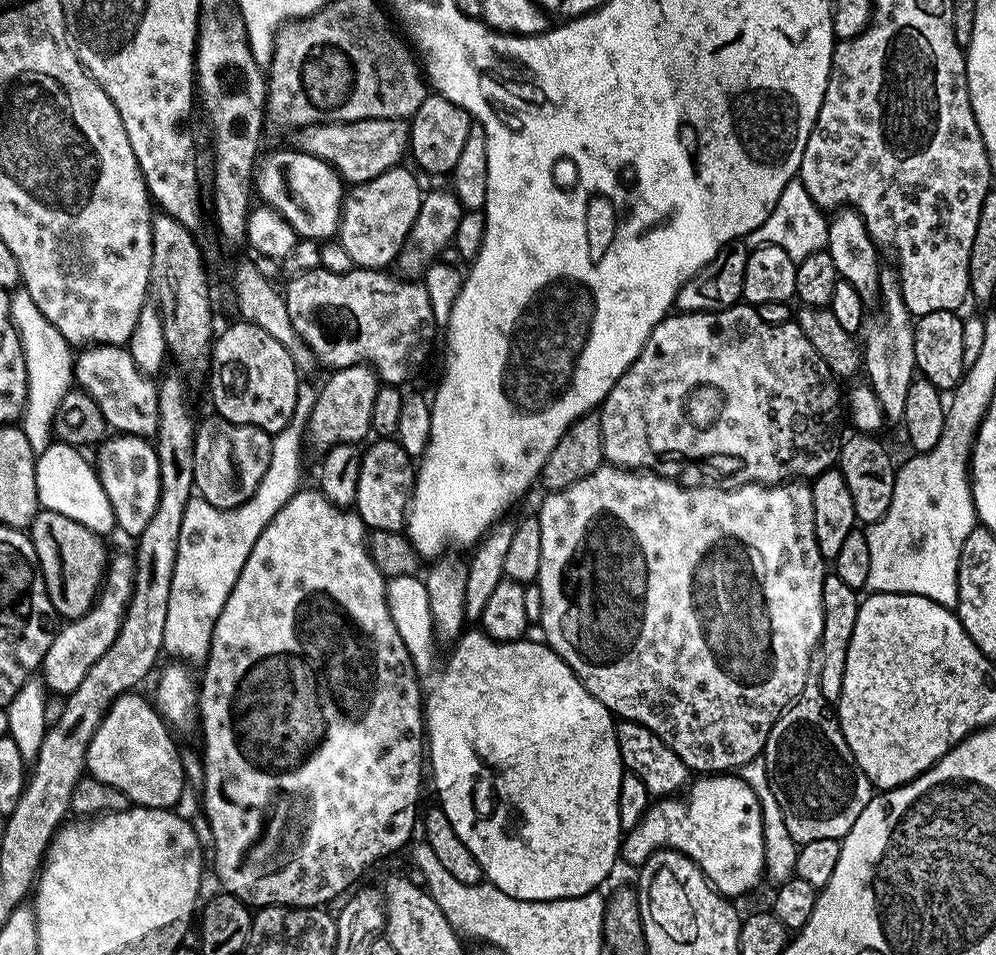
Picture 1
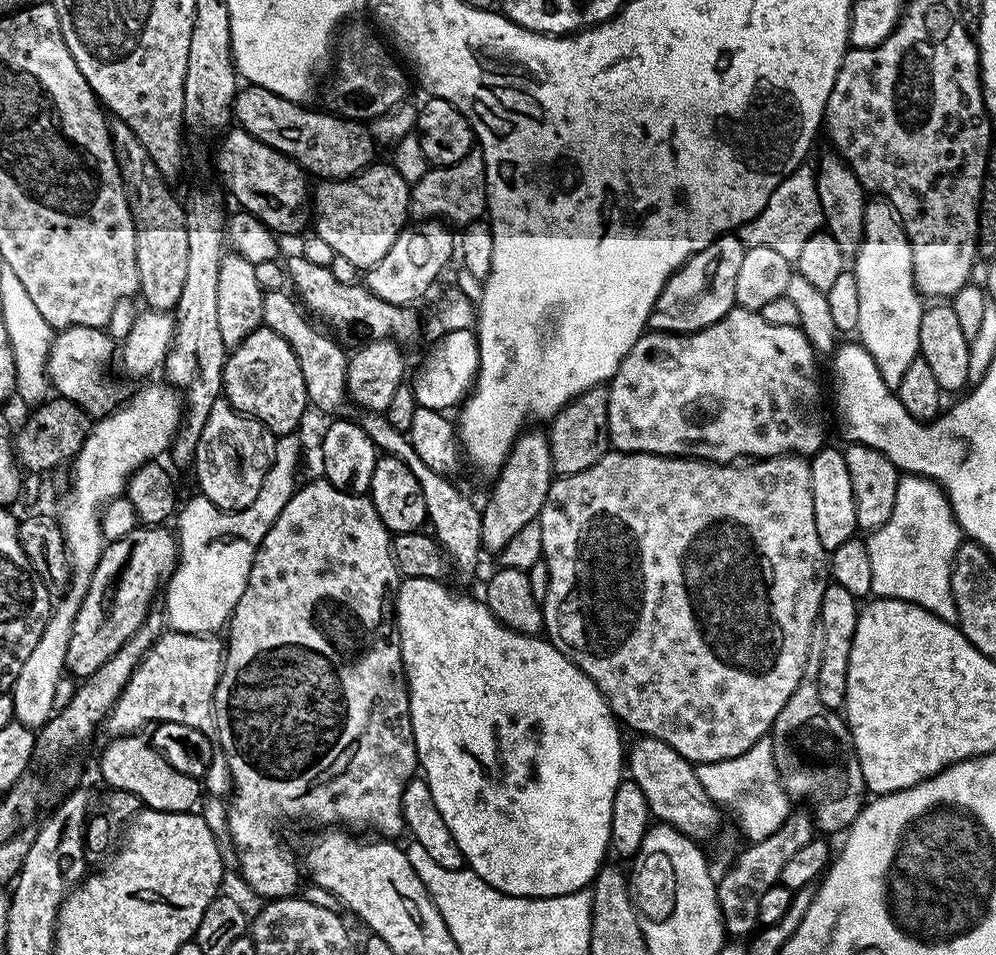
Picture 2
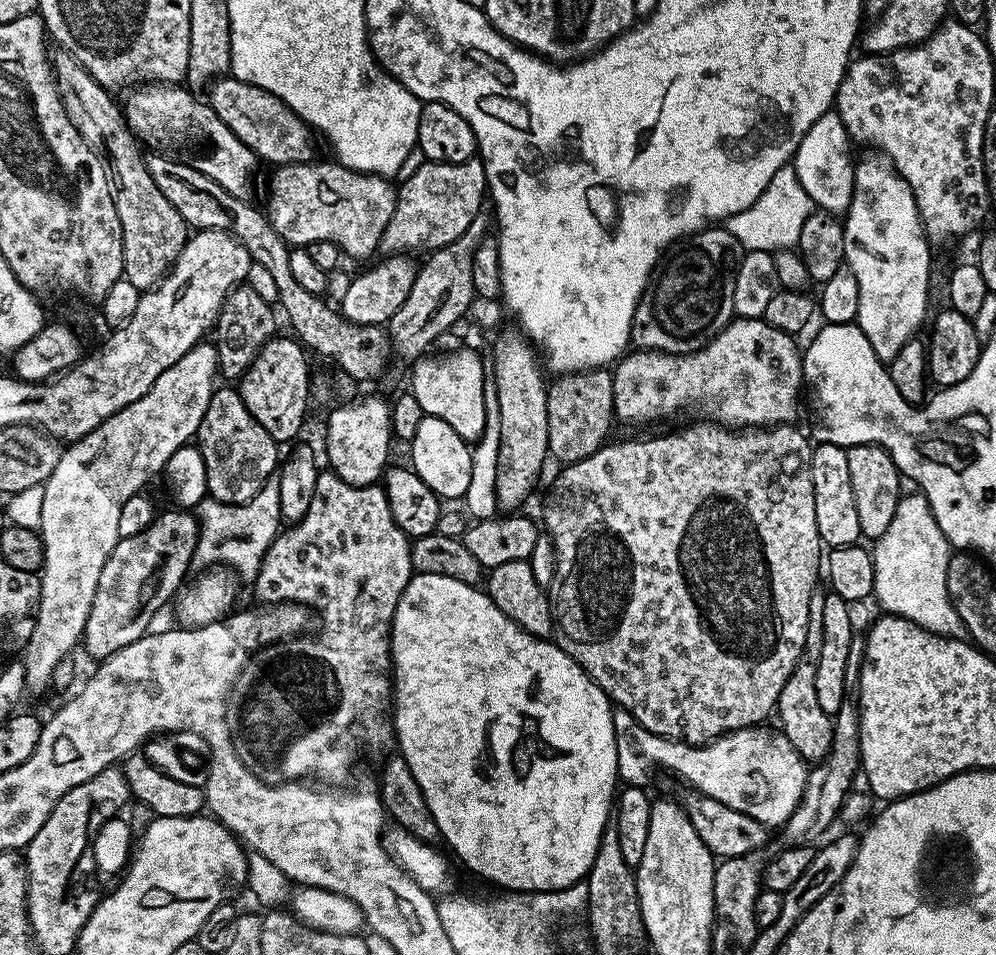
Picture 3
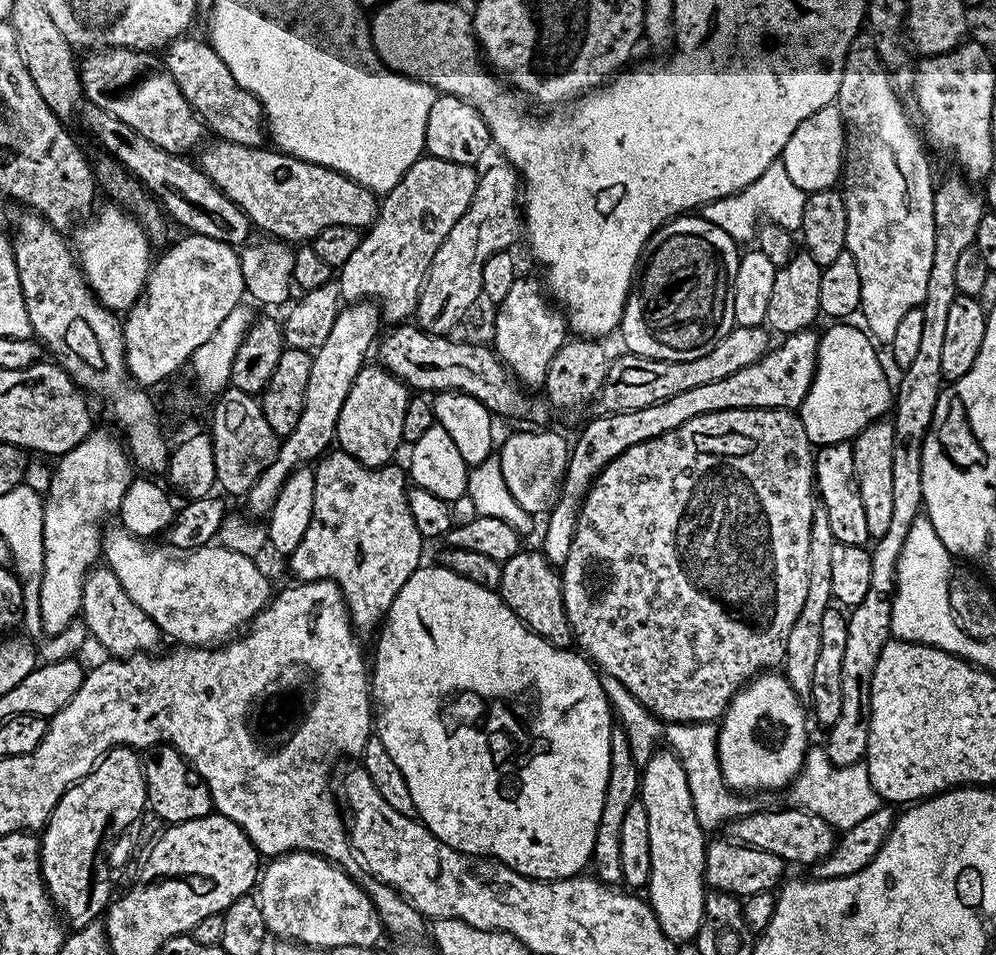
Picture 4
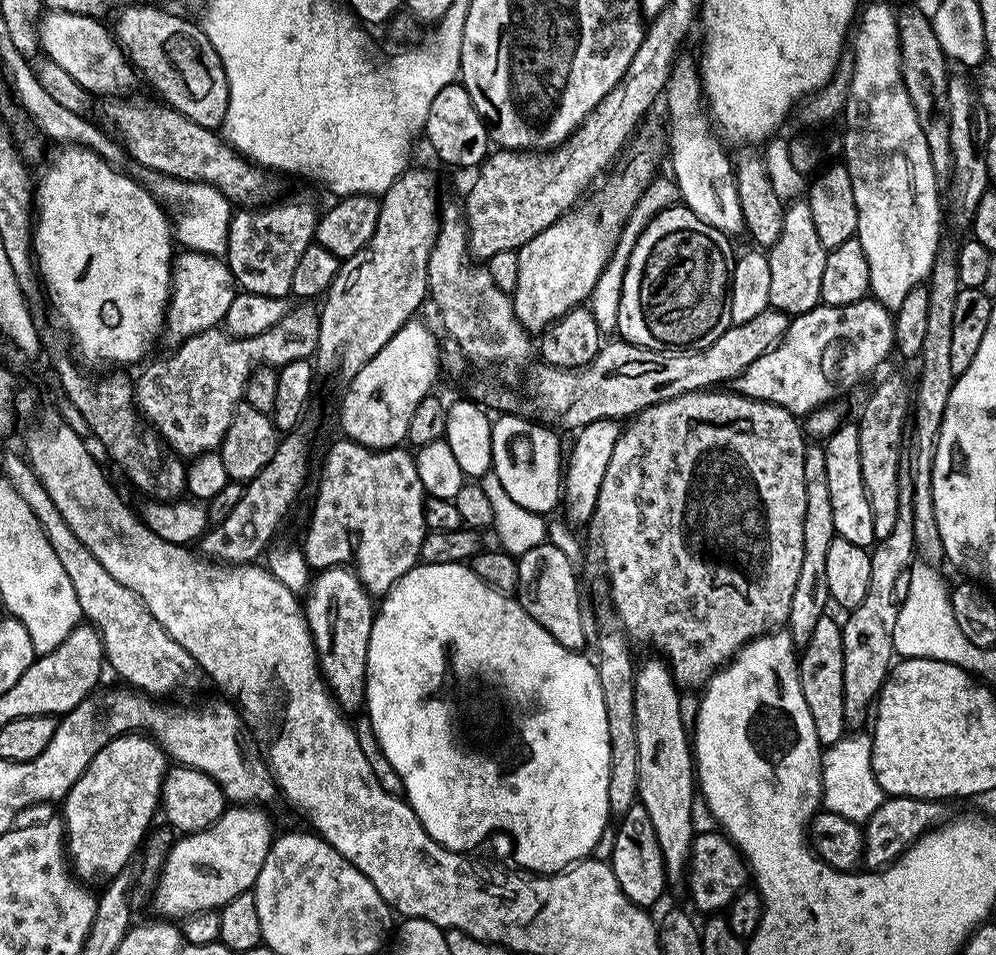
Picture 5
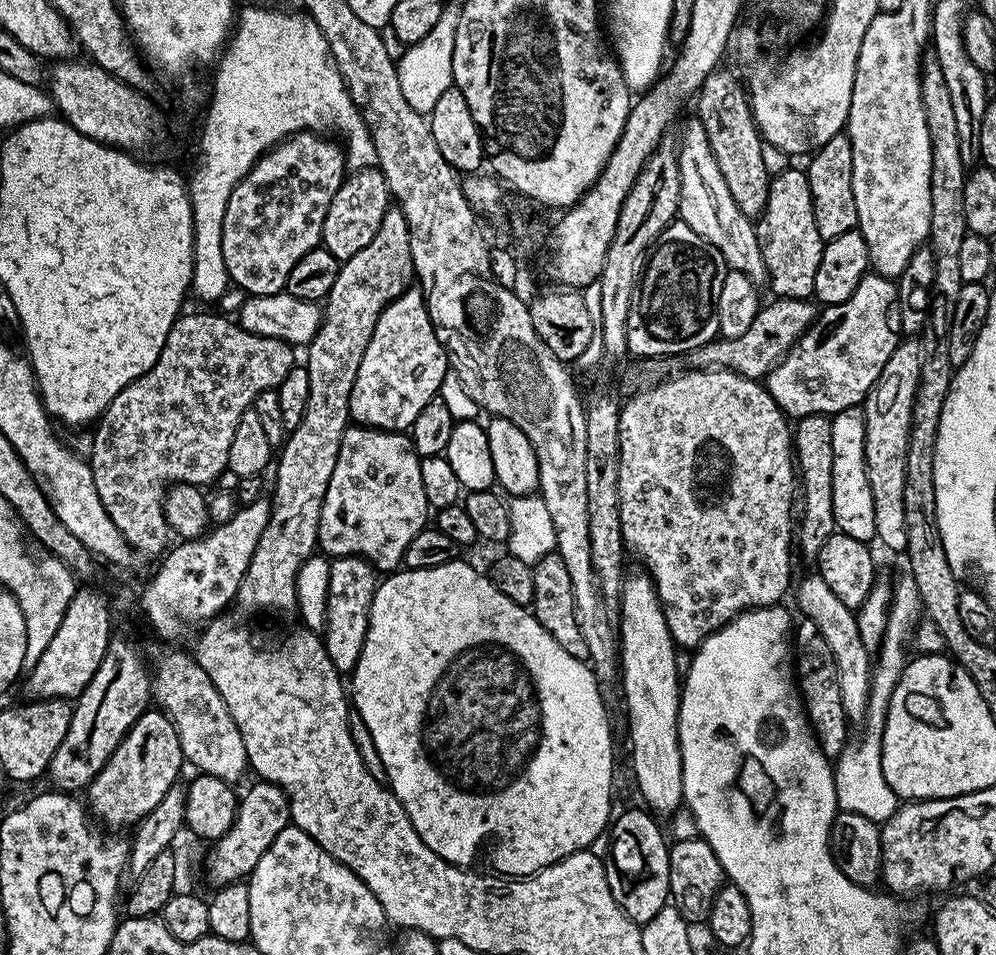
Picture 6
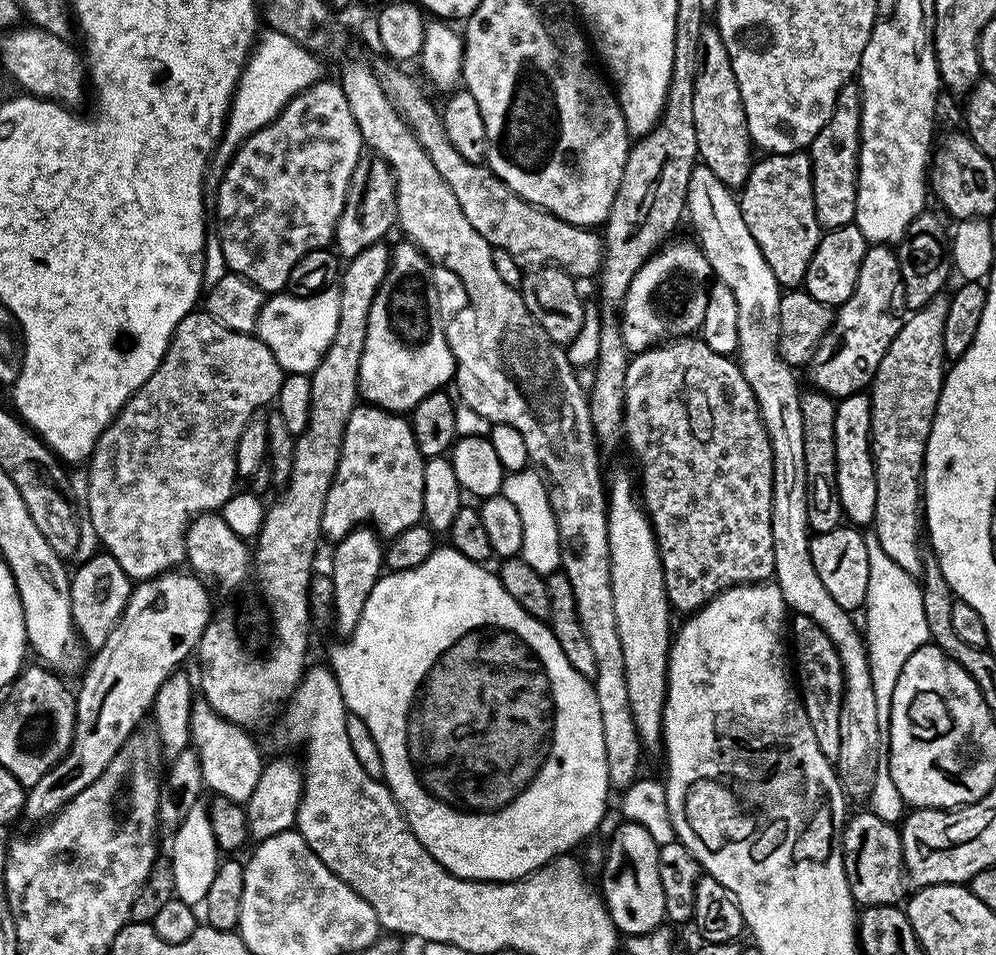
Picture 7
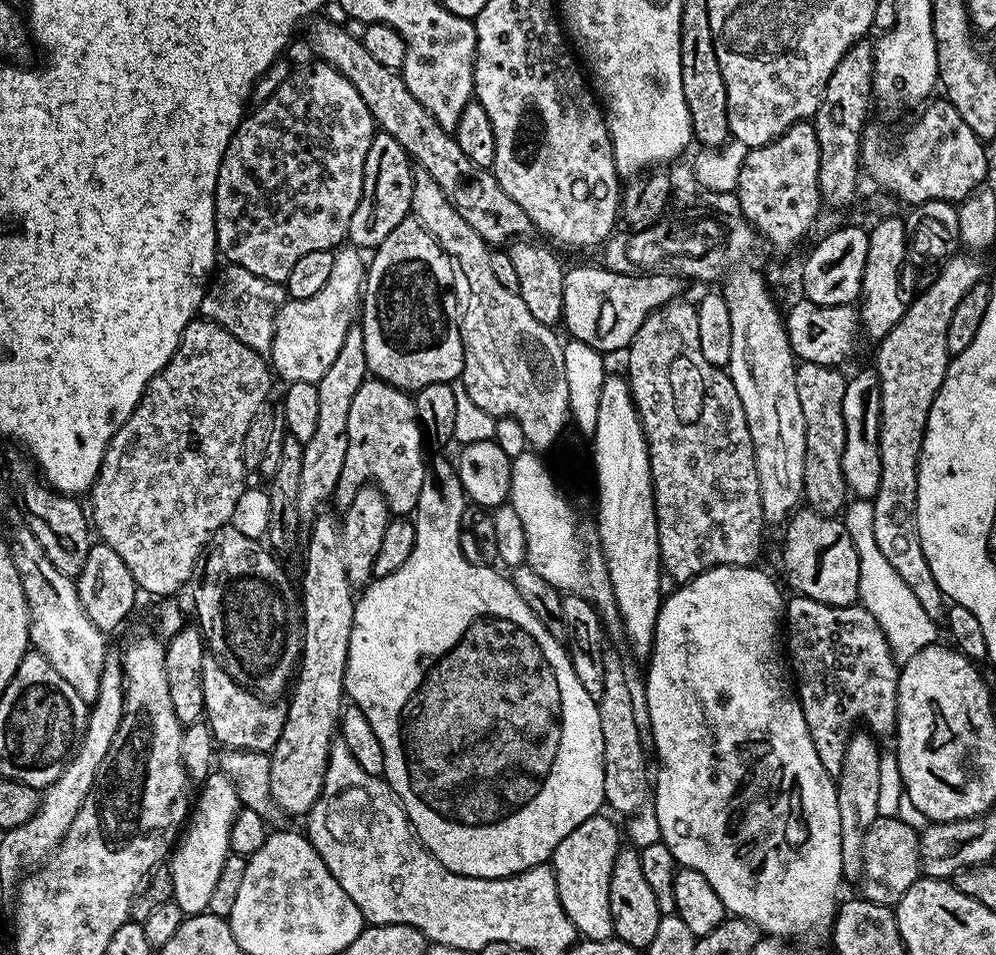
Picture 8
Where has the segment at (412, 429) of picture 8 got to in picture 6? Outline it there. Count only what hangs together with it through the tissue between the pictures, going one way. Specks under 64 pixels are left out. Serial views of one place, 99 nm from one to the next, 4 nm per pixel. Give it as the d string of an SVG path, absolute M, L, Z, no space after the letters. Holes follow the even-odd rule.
M363 426L347 428L342 434L338 462L334 462L334 474L330 474L330 486L326 486L326 498L322 502L322 518L318 522L316 539L319 551L332 558L361 556L380 574L397 571L403 565L406 546L410 546L414 534L422 531L430 520L430 505L422 486L421 459L404 432Z

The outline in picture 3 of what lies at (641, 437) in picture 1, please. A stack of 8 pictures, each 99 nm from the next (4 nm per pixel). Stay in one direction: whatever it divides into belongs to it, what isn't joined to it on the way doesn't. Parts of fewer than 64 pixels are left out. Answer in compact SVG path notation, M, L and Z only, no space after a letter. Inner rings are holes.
M733 318L708 345L697 352L679 356L673 352L629 351L612 372L612 411L615 419L625 420L628 424L648 424L651 420L664 420L674 415L679 408L693 408L700 415L697 417L737 430L792 424L796 416L796 395L800 392L800 383L803 385L806 380L801 349L796 349L792 340L795 339L789 333L774 330L774 326L762 318Z

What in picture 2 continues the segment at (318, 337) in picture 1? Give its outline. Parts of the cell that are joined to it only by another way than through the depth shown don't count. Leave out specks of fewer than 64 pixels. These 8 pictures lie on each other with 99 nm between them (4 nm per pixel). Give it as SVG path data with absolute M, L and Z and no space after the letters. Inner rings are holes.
M302 254L289 258L288 264L286 263L286 276L291 283L292 280L296 283L295 295L299 303L317 321L325 320L326 323L333 324L341 332L339 333L341 337L357 336L360 342L391 338L407 346L420 336L420 316L415 312L417 310L415 307L382 302L377 296L371 296L360 282L355 284L338 282L331 267L318 266L318 262L310 262Z

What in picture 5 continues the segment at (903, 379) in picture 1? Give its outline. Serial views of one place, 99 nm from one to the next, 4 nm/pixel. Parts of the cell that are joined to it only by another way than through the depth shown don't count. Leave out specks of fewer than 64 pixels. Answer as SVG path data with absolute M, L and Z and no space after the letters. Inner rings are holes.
M866 8L859 13L854 39L850 44L852 80L848 84L848 97L842 113L842 121L848 127L848 133L844 136L842 163L850 174L850 186L854 186L854 206L858 206L858 226L854 239L862 246L862 254L866 254L870 272L868 287L882 306L894 310L902 306L902 298L906 298L910 290L921 287L932 274L936 251L942 246L942 192L936 189L938 181L930 150L902 82L896 15L893 9Z

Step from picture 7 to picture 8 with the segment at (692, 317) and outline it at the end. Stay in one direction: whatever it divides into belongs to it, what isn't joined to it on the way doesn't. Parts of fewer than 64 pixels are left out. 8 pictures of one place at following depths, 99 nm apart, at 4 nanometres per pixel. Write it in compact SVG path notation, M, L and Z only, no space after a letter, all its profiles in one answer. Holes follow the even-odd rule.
M603 266L569 267L564 273L563 327L568 327L571 339L586 342L598 353L623 353L648 315L673 299L672 285L673 281L665 276L621 274Z

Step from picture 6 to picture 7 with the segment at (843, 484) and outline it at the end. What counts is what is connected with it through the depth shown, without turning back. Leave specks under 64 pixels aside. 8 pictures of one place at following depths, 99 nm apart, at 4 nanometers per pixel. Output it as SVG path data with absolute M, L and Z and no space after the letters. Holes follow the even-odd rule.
M867 391L843 397L834 414L834 454L838 498L842 502L845 521L852 526L871 525L875 521L874 502L878 502L878 482L872 457L872 398Z

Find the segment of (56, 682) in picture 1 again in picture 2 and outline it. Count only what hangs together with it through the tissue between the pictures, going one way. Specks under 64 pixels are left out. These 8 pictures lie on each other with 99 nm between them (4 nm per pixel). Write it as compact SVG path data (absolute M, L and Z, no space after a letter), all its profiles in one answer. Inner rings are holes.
M137 526L130 534L105 543L70 630L64 666L73 677L94 674L135 634L153 607L156 587L172 575L176 564L177 537L168 526Z

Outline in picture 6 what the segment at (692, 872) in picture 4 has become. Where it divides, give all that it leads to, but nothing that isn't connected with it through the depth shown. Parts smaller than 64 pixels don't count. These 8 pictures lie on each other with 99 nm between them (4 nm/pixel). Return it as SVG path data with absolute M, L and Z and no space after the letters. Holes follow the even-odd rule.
M629 575L625 579L618 615L618 676L622 684L624 680L624 704L628 707L632 772L636 775L640 796L645 800L643 803L653 813L672 814L684 804L682 750L678 738L682 677L677 672L678 645L672 641L651 576Z

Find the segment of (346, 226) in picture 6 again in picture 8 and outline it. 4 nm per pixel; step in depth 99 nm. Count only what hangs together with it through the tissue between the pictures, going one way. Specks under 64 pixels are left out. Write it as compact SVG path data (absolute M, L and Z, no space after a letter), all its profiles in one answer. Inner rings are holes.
M377 131L366 154L362 198L358 198L358 210L350 218L347 239L357 250L374 250L385 240L390 230L409 219L412 211L414 164L408 151L390 134Z

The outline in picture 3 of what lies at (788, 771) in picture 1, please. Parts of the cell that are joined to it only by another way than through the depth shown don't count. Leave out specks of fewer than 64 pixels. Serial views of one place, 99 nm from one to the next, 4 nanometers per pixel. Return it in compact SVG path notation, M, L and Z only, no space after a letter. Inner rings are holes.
M817 590L812 593L808 607L806 622L806 642L800 660L794 666L790 678L786 678L786 686L782 686L782 694L776 703L776 712L780 716L779 727L790 740L790 744L801 755L804 761L819 762L830 750L832 741L833 717L827 716L818 706L818 694L814 694L814 670L820 651L822 650L822 602L825 593Z

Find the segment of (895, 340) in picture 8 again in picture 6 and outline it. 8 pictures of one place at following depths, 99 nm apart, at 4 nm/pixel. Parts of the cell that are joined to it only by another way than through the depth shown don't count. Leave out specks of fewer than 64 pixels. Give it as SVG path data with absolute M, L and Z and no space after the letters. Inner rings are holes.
M912 338L901 339L862 405L866 418L866 474L870 478L870 494L874 494L876 540L898 554L903 553L906 546L906 510L902 497L906 486L906 450L919 377L920 344Z

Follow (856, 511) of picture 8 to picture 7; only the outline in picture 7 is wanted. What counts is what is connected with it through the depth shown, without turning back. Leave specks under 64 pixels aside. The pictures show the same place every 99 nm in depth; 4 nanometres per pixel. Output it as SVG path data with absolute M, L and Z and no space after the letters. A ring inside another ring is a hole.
M873 554L862 615L862 632L868 645L870 682L876 684L877 691L891 694L894 686L898 686L898 674L902 674L902 666L906 666L910 654L930 640L917 577L906 574L906 570L902 570L902 566L898 566L891 558Z

